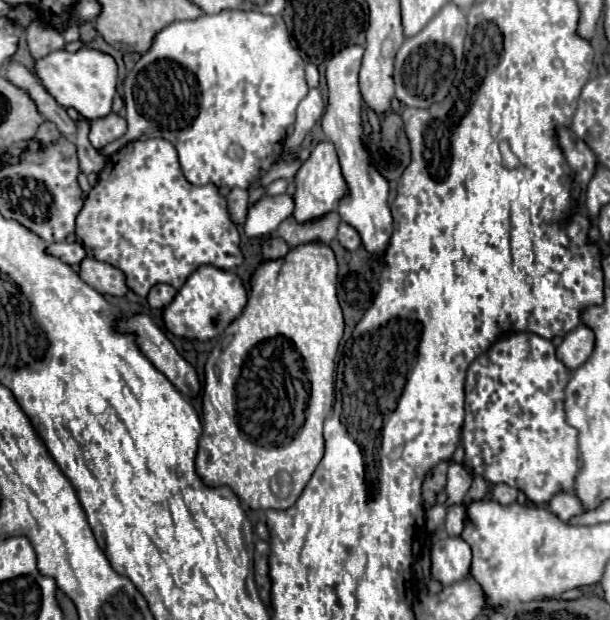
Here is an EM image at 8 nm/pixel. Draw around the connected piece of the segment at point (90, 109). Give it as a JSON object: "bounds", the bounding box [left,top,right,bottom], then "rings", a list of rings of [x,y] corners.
{"bounds":[35,47,117,121],"rings":[[[83,47],[77,53],[53,51],[35,61],[35,75],[61,107],[75,109],[87,121],[97,121],[111,115],[113,97],[117,91],[117,65],[111,55],[89,47]]]}

